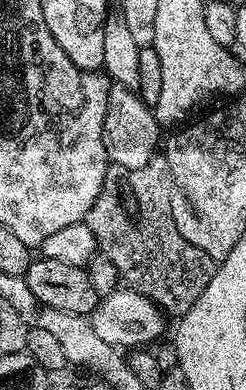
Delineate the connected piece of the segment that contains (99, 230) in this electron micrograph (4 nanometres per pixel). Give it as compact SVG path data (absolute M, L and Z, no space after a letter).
M163 156L151 158L146 164L142 164L142 168L134 168L133 170L123 170L120 166L109 165L108 175L102 184L102 192L98 192L98 200L94 200L86 221L90 232L94 232L99 253L108 257L110 264L114 264L114 268L118 268L121 283L127 289L137 290L142 296L149 298L154 305L159 306L164 311L165 315L172 316L172 314L176 314L175 316L182 316L196 303L198 296L202 296L206 284L210 284L210 280L214 276L218 265L217 259L206 256L206 252L202 252L202 248L194 248L194 244L190 244L190 240L186 240L186 236L182 236L182 232L178 232L178 228L174 224L174 216L172 215L172 177L170 176L168 162Z

